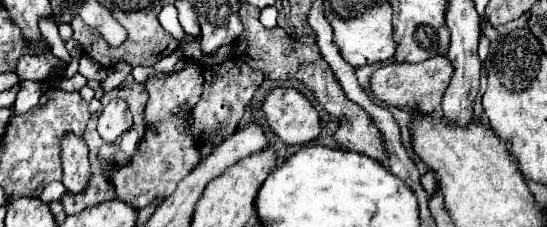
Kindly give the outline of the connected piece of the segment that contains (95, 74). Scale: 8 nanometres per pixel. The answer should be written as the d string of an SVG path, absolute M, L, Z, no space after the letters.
M84 55L79 61L78 73L87 80L103 81L107 78L107 69L101 67L99 63Z

